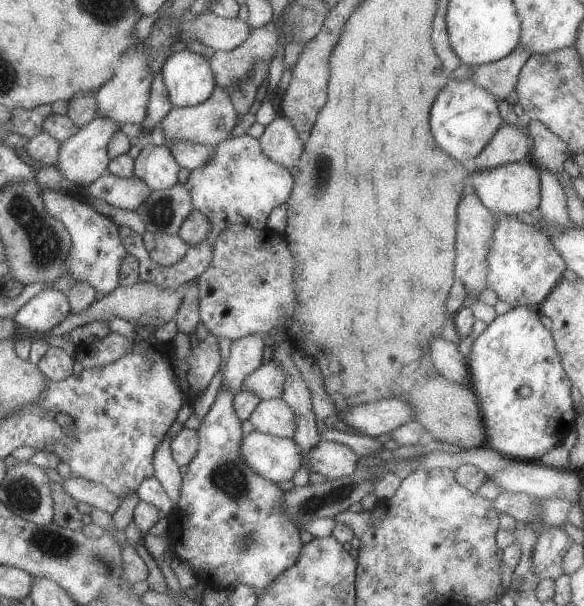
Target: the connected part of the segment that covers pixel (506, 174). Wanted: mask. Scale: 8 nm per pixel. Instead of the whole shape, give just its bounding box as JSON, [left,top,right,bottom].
[470,160,540,215]

